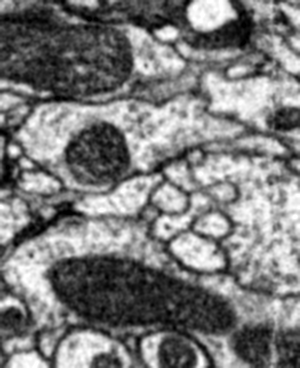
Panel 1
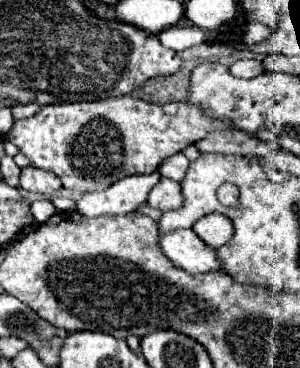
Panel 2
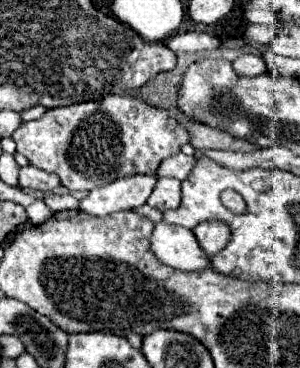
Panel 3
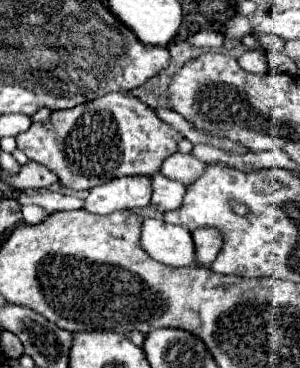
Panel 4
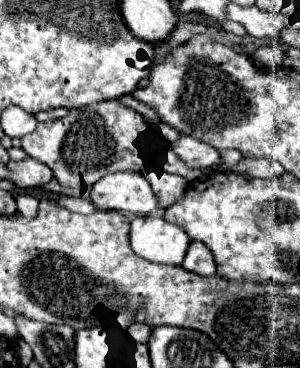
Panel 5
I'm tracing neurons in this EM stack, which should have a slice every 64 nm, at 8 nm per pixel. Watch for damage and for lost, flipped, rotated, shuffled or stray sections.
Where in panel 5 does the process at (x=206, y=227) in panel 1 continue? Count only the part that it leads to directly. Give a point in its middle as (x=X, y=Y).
(x=199, y=261)

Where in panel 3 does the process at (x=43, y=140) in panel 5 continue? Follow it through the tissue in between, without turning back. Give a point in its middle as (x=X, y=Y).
(x=90, y=145)

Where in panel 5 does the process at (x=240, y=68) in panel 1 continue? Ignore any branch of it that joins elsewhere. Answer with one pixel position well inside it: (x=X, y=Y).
(x=268, y=58)

